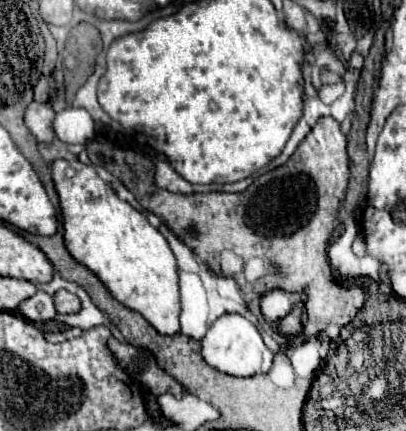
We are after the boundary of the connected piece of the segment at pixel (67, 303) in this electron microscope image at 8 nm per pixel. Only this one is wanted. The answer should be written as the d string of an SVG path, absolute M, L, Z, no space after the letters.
M58 290L54 294L54 304L56 304L56 310L60 314L72 314L72 312L78 312L82 308L80 298L68 290Z

